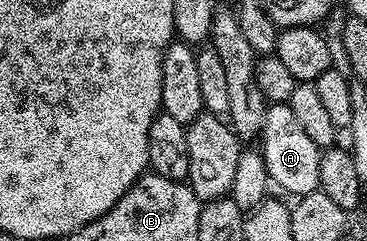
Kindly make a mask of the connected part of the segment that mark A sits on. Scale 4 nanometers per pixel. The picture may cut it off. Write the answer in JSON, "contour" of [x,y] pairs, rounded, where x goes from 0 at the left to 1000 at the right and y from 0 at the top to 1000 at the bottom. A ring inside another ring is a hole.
{"contour":[[[738,427],[728,444],[708,552],[708,627],[738,751],[755,776],[760,763],[774,793],[793,797],[793,817],[837,813],[869,793],[877,618],[850,589],[850,573],[839,573],[815,498],[796,477],[787,427]]]}

